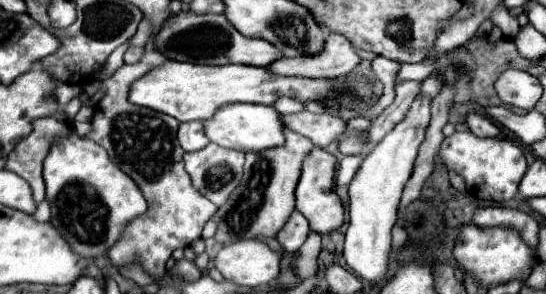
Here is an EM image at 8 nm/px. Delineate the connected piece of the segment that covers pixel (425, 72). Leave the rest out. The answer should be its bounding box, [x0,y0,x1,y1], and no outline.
[396,55,436,81]

